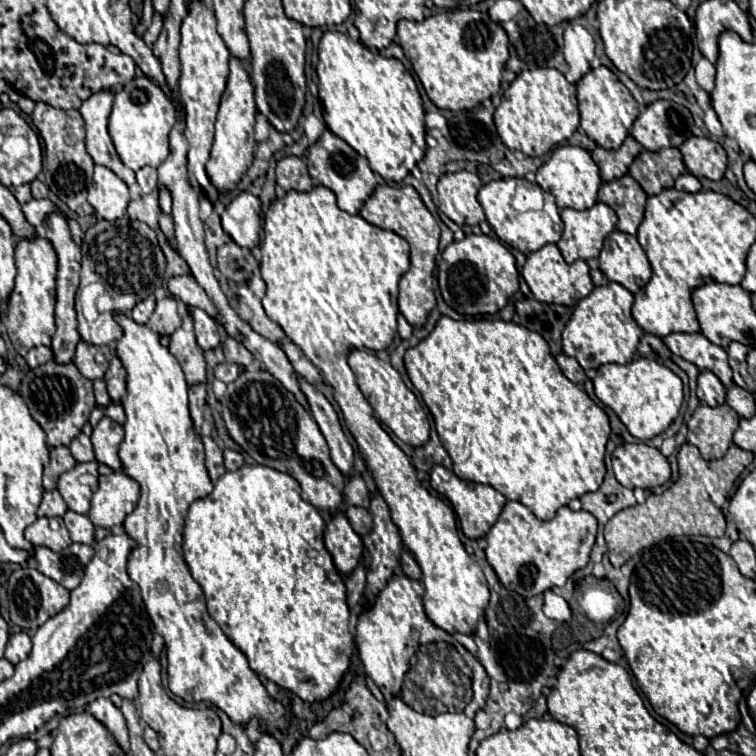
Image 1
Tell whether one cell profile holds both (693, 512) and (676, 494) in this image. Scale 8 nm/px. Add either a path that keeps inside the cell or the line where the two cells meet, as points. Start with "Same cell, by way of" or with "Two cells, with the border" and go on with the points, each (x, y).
Same cell, by way of (681, 506)

